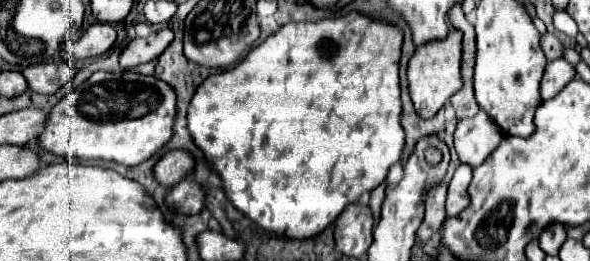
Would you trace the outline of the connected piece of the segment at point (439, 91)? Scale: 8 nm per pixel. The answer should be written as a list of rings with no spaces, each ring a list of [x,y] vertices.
[[[453,27],[445,39],[431,41],[423,47],[417,47],[415,55],[409,61],[409,71],[407,71],[409,91],[411,91],[411,99],[415,103],[415,109],[423,119],[433,117],[461,85],[461,73],[459,73],[461,41],[463,41],[463,33]]]

